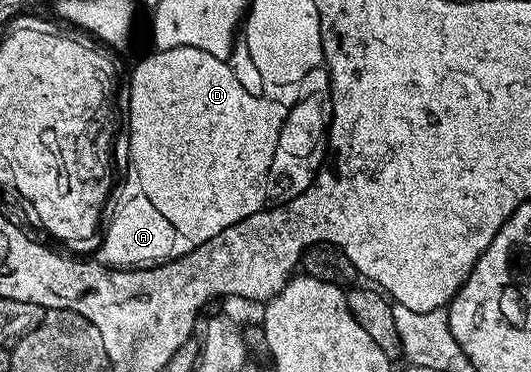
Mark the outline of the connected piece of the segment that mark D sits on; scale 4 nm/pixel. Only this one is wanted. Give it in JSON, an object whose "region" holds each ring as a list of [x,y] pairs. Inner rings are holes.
{"region":[[[180,46],[170,50],[155,50],[152,53],[135,67],[130,81],[130,159],[140,185],[139,192],[144,200],[152,203],[181,232],[184,239],[197,246],[221,234],[226,227],[233,226],[265,208],[268,201],[270,163],[273,162],[274,150],[281,135],[282,123],[288,117],[289,106],[276,99],[252,93],[240,81],[227,60],[216,58],[204,50]]]}

